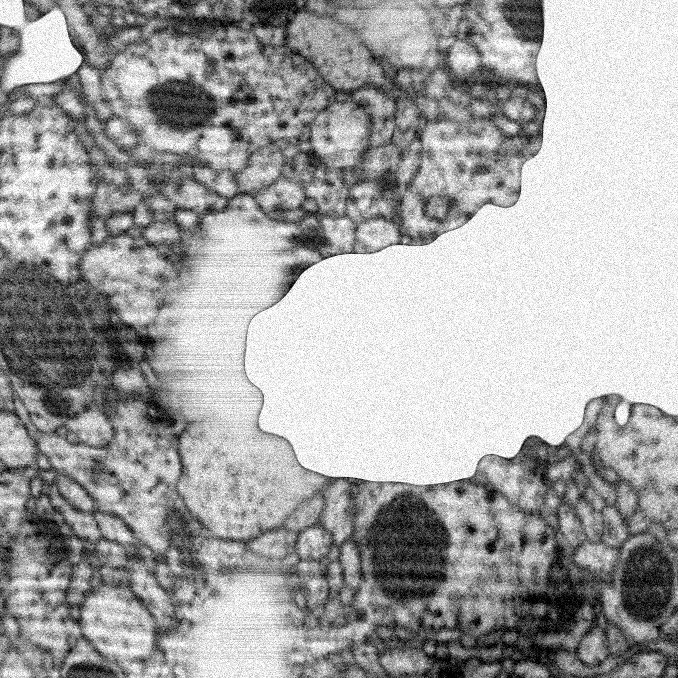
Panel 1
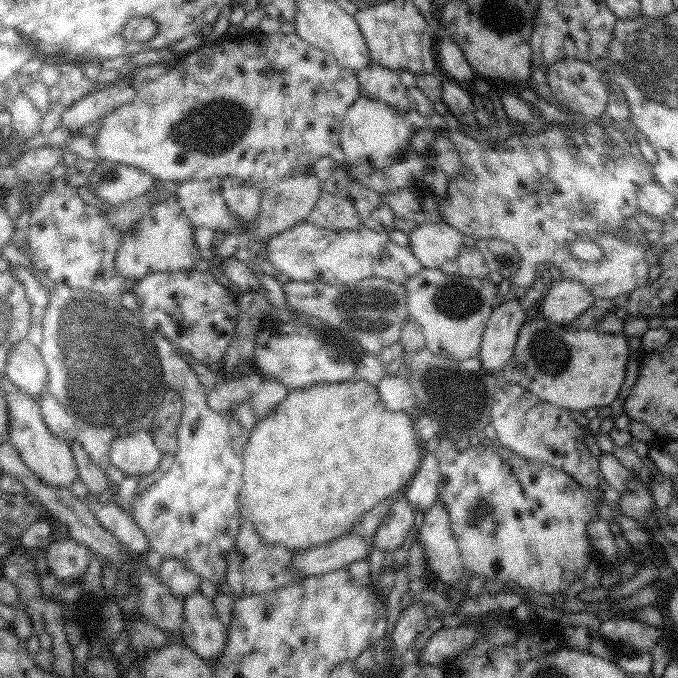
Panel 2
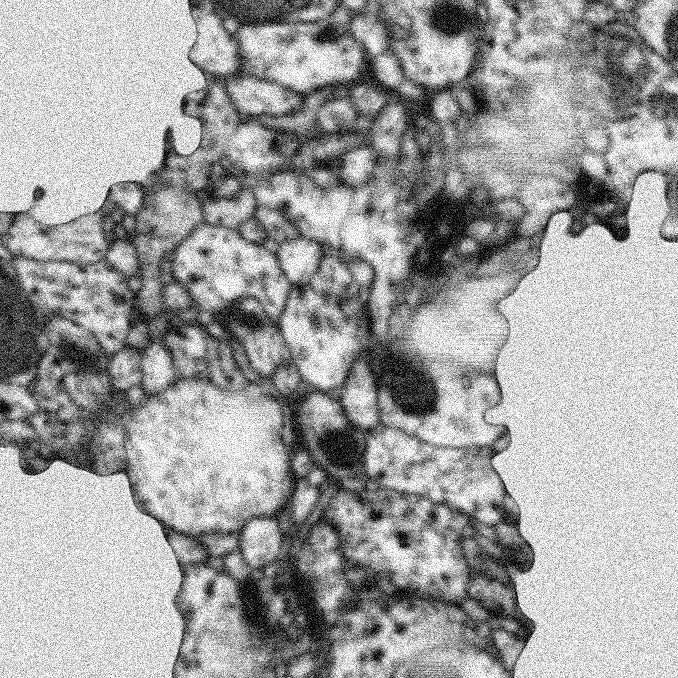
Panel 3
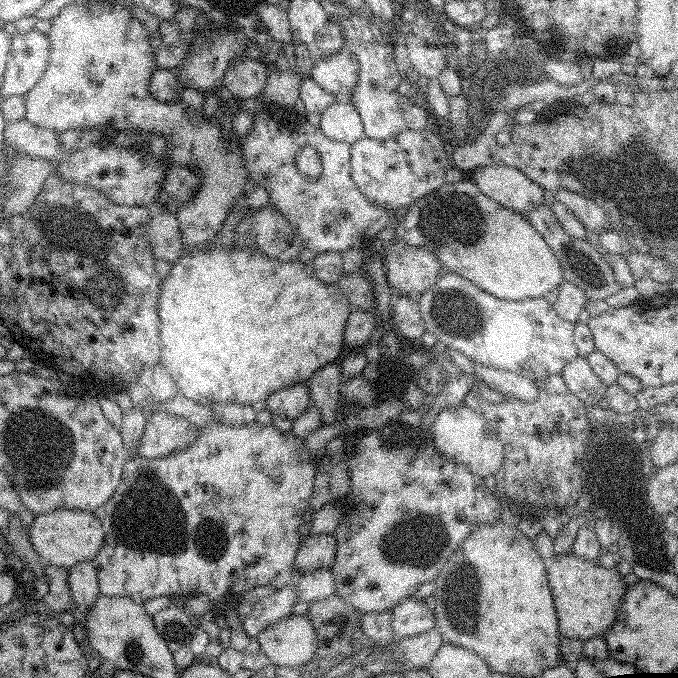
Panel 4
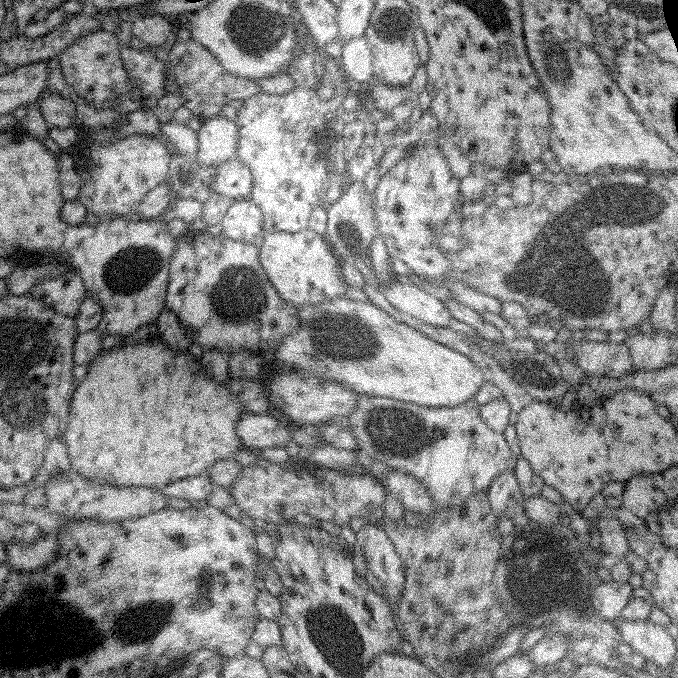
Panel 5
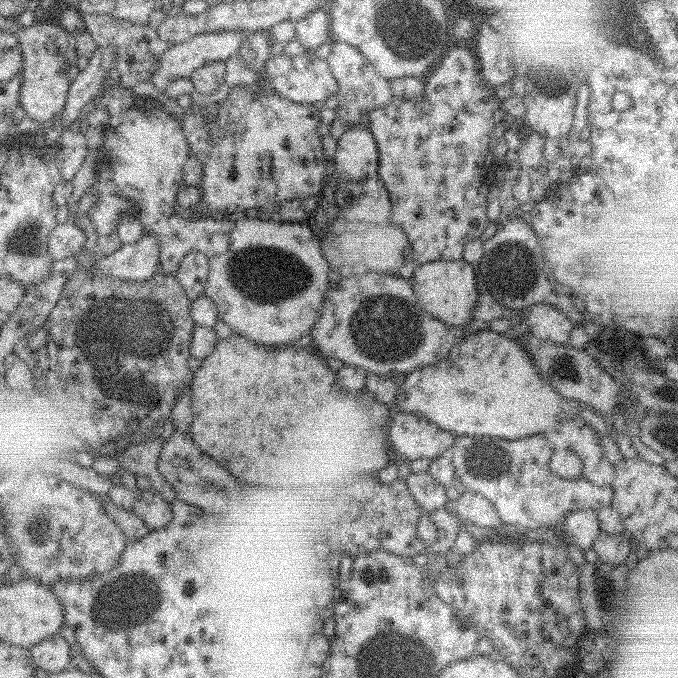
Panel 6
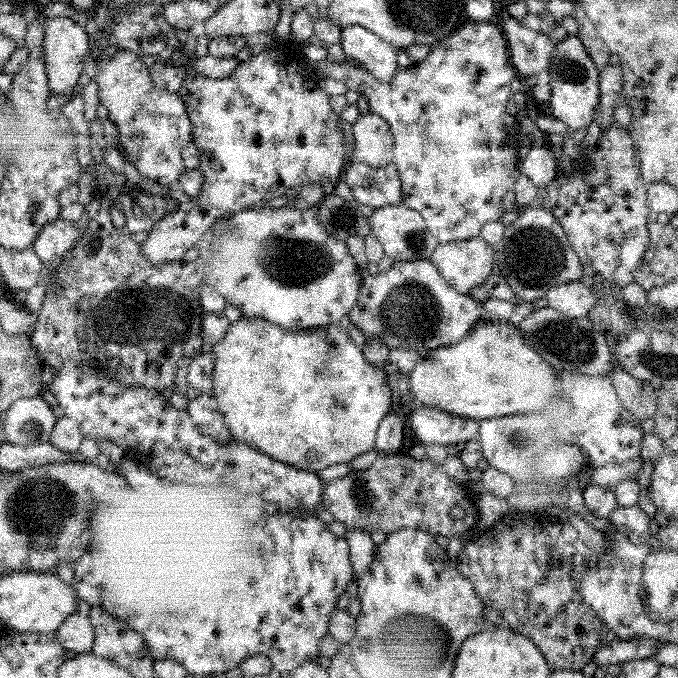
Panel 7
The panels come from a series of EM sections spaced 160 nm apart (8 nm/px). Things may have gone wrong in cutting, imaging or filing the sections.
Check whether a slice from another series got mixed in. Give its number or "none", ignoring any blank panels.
none

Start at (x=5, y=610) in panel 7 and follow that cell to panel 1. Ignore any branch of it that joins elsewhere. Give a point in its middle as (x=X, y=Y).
(x=116, y=621)

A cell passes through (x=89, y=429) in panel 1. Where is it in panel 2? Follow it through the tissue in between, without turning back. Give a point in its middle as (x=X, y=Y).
(x=133, y=452)

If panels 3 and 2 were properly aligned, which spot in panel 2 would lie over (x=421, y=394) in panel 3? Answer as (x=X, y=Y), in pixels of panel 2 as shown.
(x=546, y=348)

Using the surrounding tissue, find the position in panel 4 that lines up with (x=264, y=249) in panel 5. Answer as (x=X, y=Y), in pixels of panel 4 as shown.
(x=361, y=151)

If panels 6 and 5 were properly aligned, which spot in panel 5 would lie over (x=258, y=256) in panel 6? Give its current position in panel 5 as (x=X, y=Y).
(x=123, y=250)

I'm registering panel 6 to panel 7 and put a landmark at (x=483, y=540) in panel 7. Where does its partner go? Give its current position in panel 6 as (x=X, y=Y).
(x=455, y=556)

